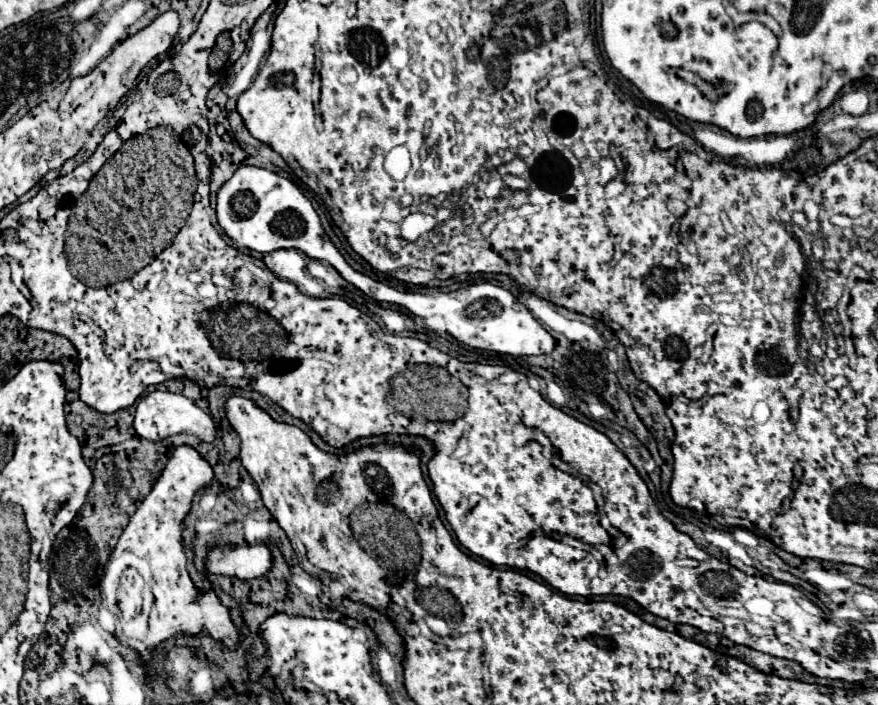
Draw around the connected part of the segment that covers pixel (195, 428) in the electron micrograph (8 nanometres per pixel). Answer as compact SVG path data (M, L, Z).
M159 390L147 394L137 404L133 428L141 438L147 438L153 442L163 440L173 434L179 434L179 432L191 432L191 434L199 436L203 442L213 442L213 438L217 434L213 418L209 414L205 414L193 400L185 398L183 394L171 394L171 392L159 392Z

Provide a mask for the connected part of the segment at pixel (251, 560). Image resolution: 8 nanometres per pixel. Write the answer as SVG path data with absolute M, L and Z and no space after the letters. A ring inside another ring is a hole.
M265 544L255 546L215 546L207 558L207 570L221 576L251 580L271 568L271 550Z

